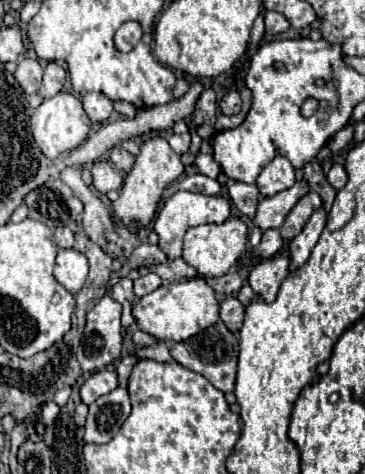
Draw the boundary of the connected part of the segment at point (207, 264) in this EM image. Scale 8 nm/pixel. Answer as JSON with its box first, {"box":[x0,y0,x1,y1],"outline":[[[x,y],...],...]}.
{"box":[182,217,248,277],"outline":[[[230,217],[228,221],[224,221],[220,225],[208,223],[208,225],[198,225],[198,227],[188,229],[184,235],[182,259],[188,265],[192,265],[198,271],[198,275],[202,275],[202,277],[222,277],[242,257],[242,253],[246,251],[246,243],[248,243],[246,225],[238,217]]]}

